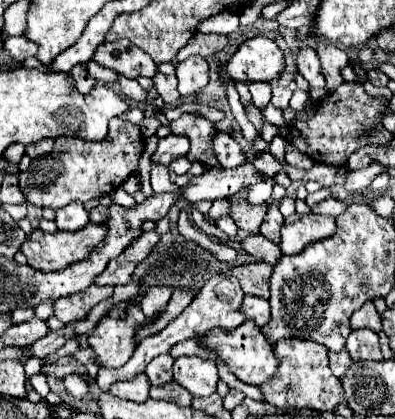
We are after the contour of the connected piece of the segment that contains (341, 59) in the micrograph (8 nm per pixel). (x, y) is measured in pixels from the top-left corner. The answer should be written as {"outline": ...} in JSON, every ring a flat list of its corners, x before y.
{"outline":[[321,45,317,47,317,55,321,59,321,65,323,65,323,75,327,79,327,91,335,91,339,83,343,83,343,77,341,77,341,69,349,63,349,57,343,49,339,47,327,47]]}

